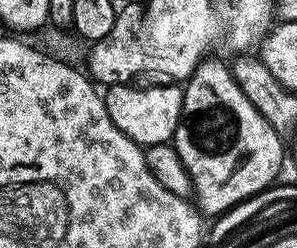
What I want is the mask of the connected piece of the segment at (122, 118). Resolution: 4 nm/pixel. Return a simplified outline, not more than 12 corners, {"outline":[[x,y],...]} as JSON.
{"outline":[[177,83],[104,90],[111,123],[136,145],[164,145],[183,111]]}

